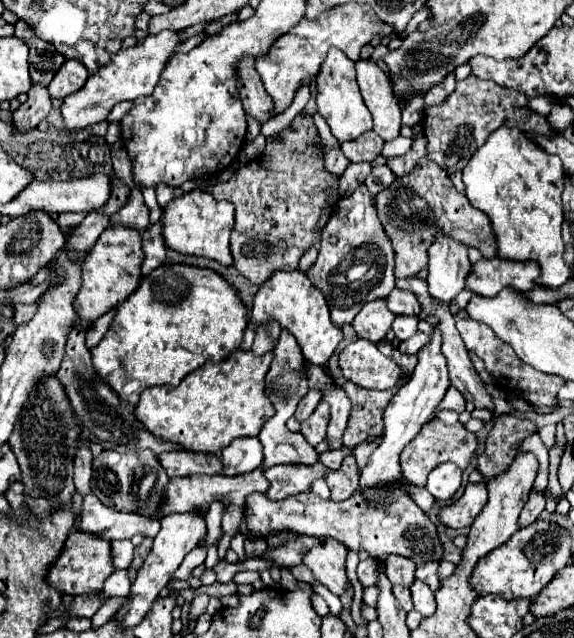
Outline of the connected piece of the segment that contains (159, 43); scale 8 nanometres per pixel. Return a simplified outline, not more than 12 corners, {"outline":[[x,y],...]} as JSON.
{"outline":[[178,33],[148,35],[64,99],[66,131],[150,95]]}

